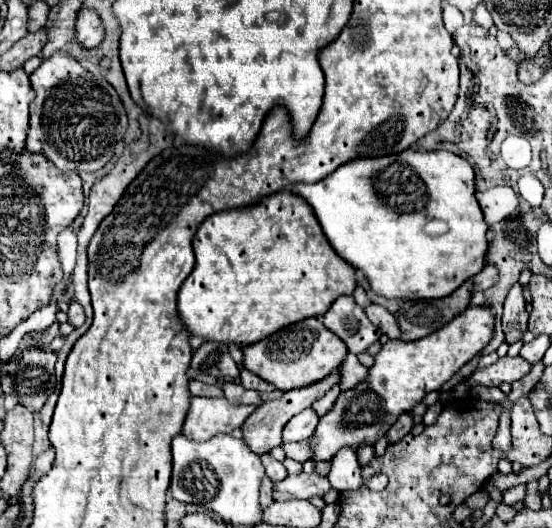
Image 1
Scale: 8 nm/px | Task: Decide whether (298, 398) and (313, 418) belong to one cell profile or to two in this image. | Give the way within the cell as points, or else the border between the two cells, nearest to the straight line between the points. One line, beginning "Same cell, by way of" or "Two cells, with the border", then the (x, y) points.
Two cells, with the border (283, 442), (282, 432), (286, 424), (295, 415), (303, 412), (303, 409), (312, 406)

